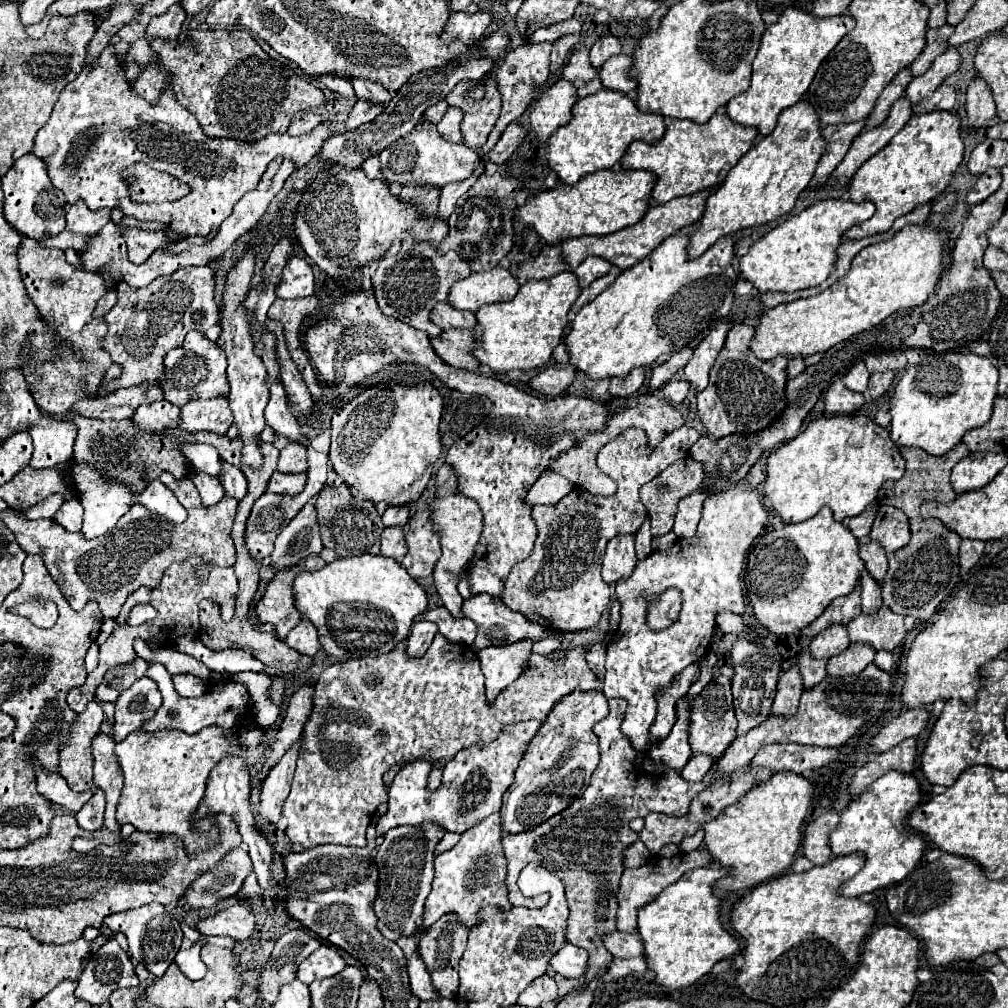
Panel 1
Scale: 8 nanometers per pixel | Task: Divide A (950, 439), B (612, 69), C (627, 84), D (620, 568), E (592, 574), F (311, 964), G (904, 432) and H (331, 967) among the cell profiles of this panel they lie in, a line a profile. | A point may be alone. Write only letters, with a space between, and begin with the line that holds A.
A G
B C
D
E
F H

